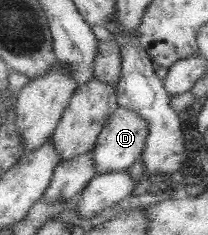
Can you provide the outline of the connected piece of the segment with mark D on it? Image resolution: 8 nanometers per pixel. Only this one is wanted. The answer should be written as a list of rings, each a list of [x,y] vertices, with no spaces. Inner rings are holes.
[[[124,106],[118,108],[93,151],[99,173],[129,170],[143,157],[150,132],[144,116]]]

